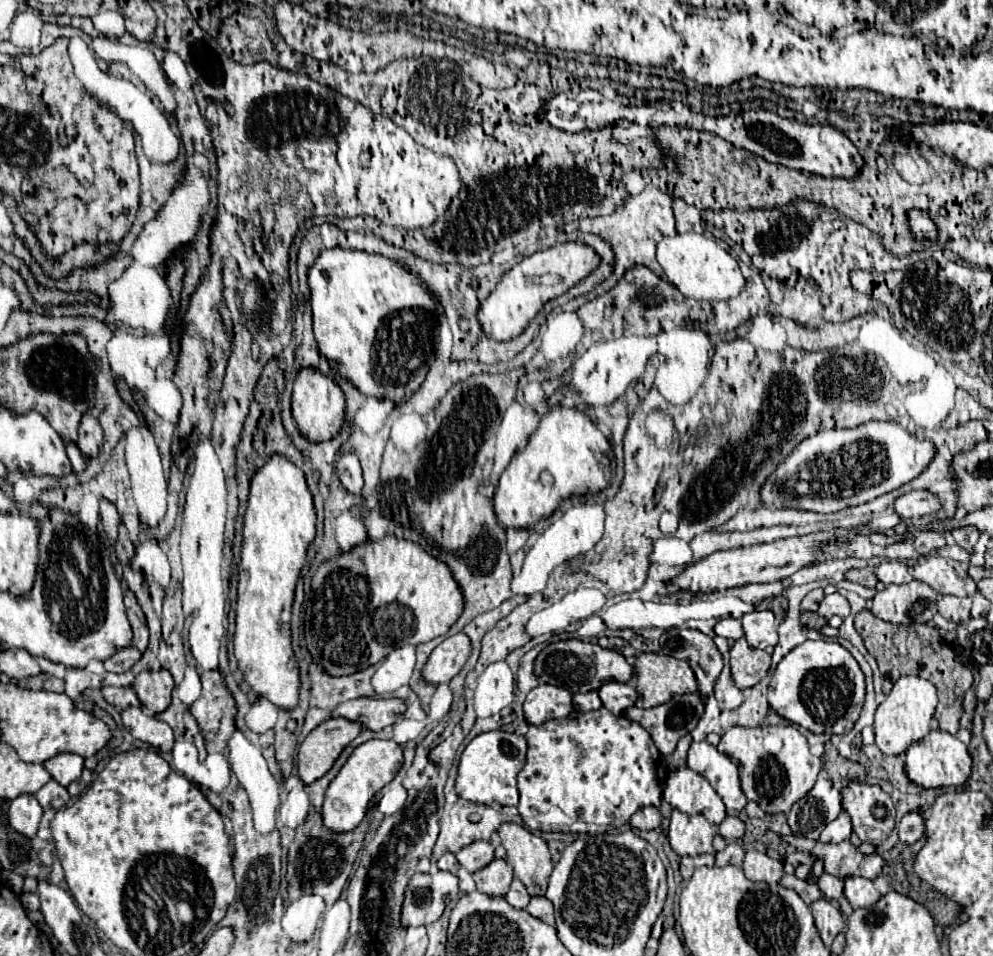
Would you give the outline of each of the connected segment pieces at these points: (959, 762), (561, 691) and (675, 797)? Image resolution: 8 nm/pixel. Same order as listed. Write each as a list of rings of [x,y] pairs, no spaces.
[[[942,730],[928,732],[922,740],[918,740],[906,750],[904,772],[912,784],[926,790],[944,786],[962,786],[970,778],[970,770],[972,770],[972,756],[968,752],[968,746],[962,744],[956,736]]]
[[[540,684],[528,692],[524,702],[524,714],[528,724],[542,724],[552,718],[566,718],[574,708],[570,704],[572,694],[566,688],[552,684]]]
[[[688,766],[668,772],[664,800],[686,814],[702,814],[708,822],[720,824],[726,818],[726,806],[708,784],[708,780]]]

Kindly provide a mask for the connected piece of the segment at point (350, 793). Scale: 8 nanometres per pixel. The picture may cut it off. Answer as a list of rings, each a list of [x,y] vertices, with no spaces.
[[[368,740],[360,744],[352,756],[346,760],[338,776],[330,782],[322,806],[324,828],[330,832],[352,832],[366,816],[370,800],[380,792],[392,778],[398,774],[402,766],[402,748],[392,740]]]

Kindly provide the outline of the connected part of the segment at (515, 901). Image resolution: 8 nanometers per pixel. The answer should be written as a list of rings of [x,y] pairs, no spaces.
[[[514,878],[512,886],[510,886],[510,892],[506,894],[506,900],[508,900],[514,908],[520,908],[520,910],[526,908],[526,904],[528,904],[528,900],[530,900],[530,894],[528,894],[528,890],[524,888],[524,884],[522,884],[518,878]]]

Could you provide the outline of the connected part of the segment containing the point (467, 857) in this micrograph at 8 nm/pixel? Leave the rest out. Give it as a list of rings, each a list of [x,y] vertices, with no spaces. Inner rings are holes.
[[[474,842],[462,848],[456,858],[468,872],[476,872],[494,860],[494,848],[488,842]]]

